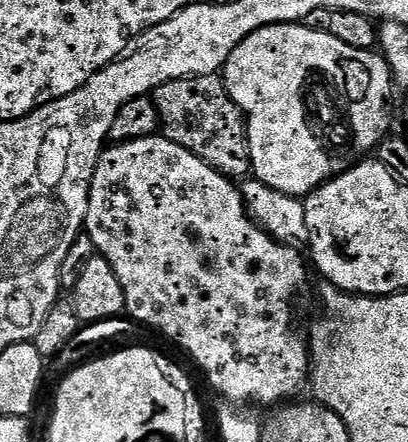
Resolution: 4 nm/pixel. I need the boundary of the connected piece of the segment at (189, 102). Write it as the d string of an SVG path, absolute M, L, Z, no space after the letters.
M220 73L171 80L154 90L151 97L164 137L187 148L230 180L250 177L253 161L249 151L247 119L235 100L231 100Z

